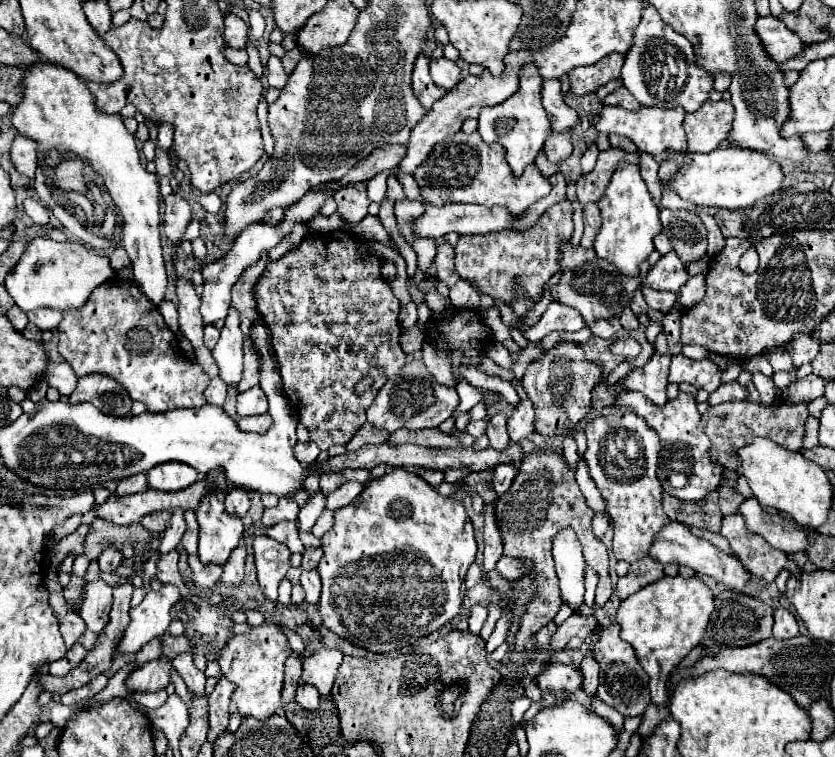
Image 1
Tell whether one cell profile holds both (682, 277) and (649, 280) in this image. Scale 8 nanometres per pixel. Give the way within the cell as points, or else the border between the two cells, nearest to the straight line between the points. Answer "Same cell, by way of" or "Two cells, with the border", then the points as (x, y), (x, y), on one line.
Same cell, by way of (671, 281)

